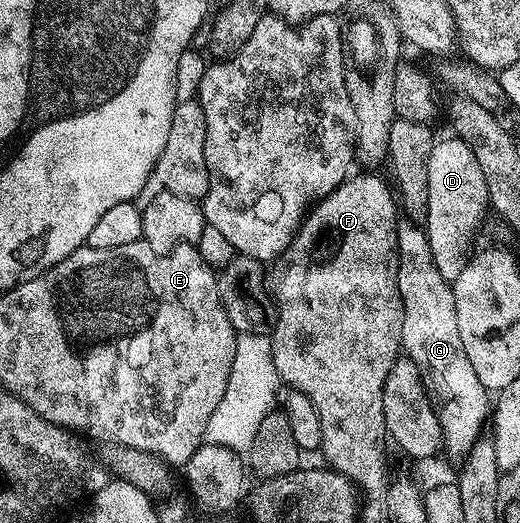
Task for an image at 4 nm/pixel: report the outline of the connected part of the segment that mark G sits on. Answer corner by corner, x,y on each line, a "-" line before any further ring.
402,223
396,229
396,278
404,304
402,349
424,374
427,388
434,398
436,414
444,436
443,448
452,453
471,454
484,420
490,417
490,390
474,375
474,366
466,359
462,335
458,335
458,311
454,311
454,291
435,266
428,234
416,223

